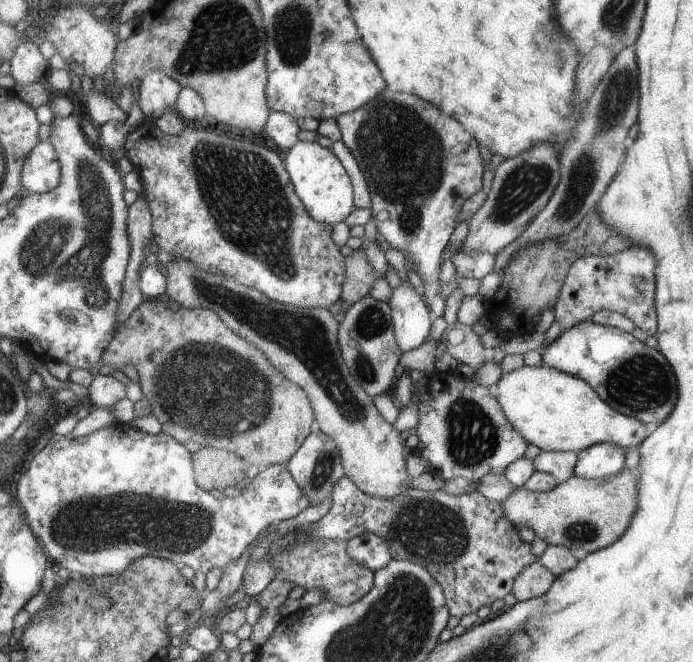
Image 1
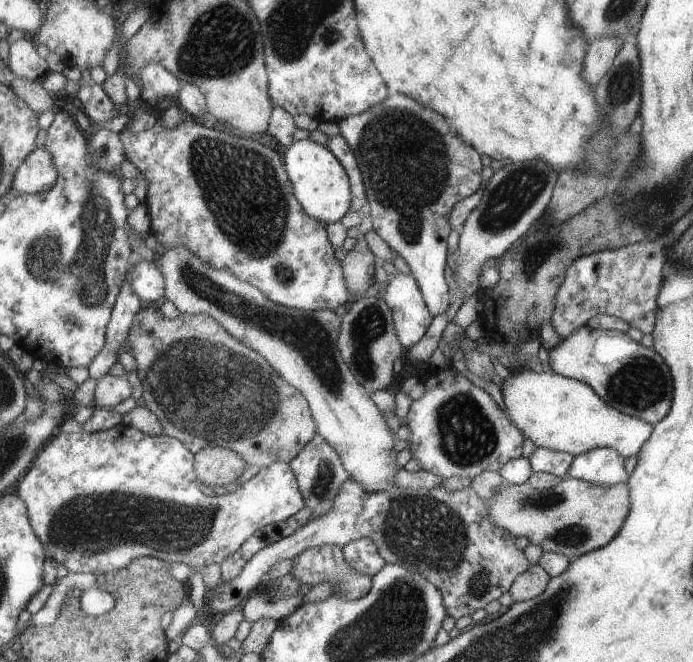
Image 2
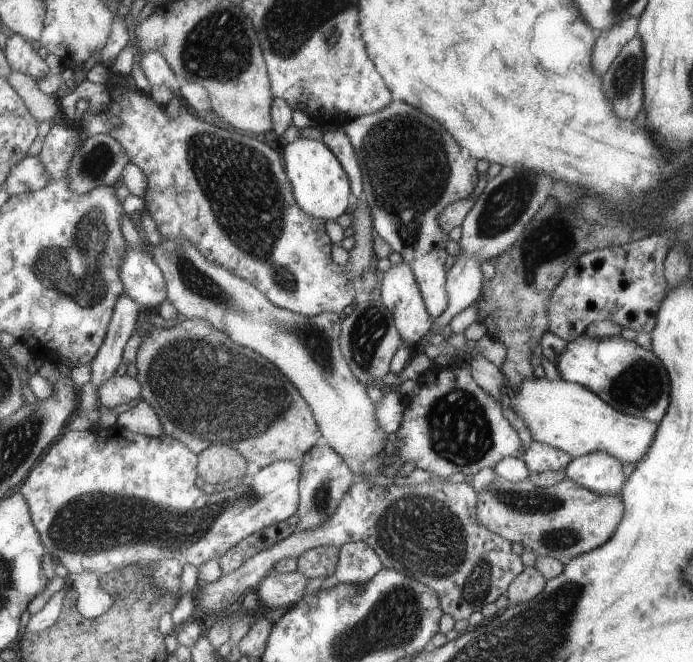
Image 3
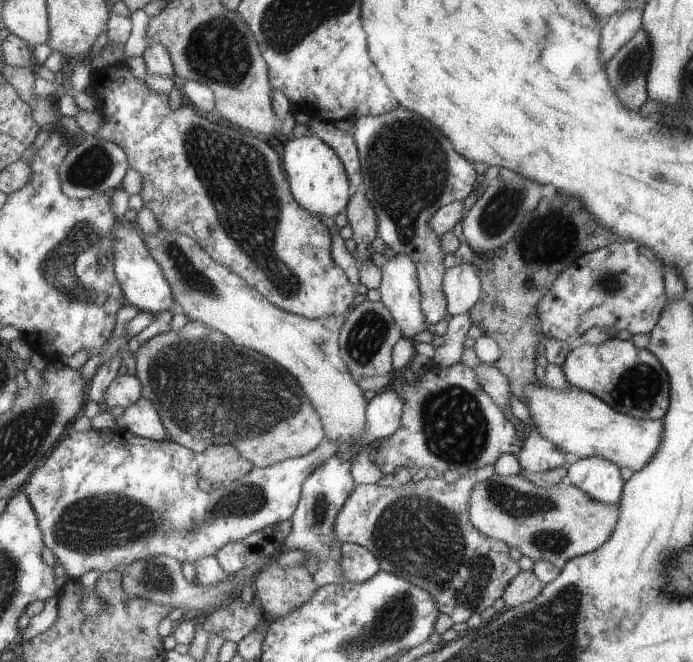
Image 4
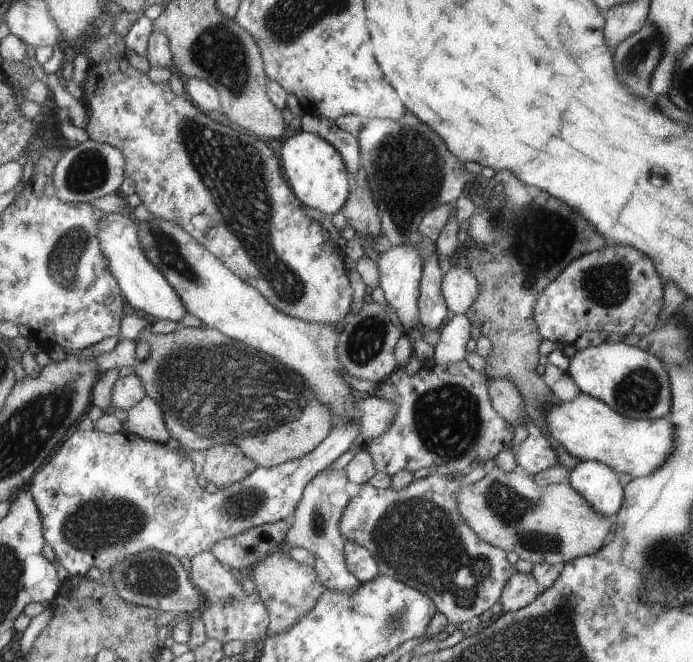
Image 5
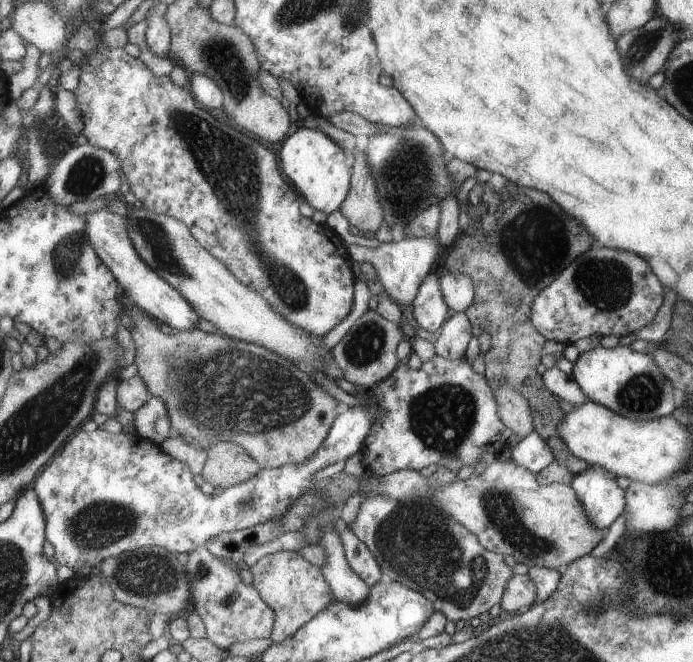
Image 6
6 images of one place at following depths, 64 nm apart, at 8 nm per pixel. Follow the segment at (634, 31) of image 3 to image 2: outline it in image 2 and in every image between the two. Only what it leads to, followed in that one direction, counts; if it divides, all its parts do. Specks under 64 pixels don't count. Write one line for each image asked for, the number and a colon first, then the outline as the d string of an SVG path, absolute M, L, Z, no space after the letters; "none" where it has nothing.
2: M595 40L585 56L585 78L587 84L597 88L605 74L613 68L619 52L621 52L621 42L619 40Z

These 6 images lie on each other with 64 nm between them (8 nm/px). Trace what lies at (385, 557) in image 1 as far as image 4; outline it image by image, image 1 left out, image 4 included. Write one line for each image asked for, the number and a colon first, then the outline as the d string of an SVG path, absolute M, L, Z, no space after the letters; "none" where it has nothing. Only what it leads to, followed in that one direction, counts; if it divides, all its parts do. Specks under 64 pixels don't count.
2: M363 538L353 544L347 544L345 556L347 556L349 564L353 564L355 570L359 570L367 576L379 574L389 564L389 560L381 554L381 548L379 548L379 544L375 544L373 538Z
3: M345 544L341 548L339 570L335 576L323 582L323 590L335 588L337 584L367 584L381 570L385 570L385 564L371 544Z
4: M343 544L343 558L341 558L343 582L365 584L383 570L381 566L383 566L381 558L367 546Z

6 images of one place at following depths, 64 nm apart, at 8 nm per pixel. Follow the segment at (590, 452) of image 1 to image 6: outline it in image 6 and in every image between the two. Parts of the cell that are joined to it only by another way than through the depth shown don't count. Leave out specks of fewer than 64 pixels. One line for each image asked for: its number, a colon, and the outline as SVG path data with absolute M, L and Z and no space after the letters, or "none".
2: M597 448L593 452L581 454L571 470L569 478L587 480L601 486L623 484L631 478L631 472L625 470L625 456L615 448Z
3: M593 452L589 456L575 458L565 474L569 480L575 480L603 496L621 494L629 480L629 474L623 472L623 460L609 452Z
4: M595 456L579 460L567 468L569 468L567 482L573 482L575 486L583 488L595 500L613 506L621 504L627 482L621 476L621 466L615 464L613 460Z
5: M581 462L571 470L569 484L577 488L599 512L617 518L625 504L625 484L621 474L605 462Z
6: M591 466L577 474L573 488L603 532L627 510L627 490L621 488L619 480L603 466Z

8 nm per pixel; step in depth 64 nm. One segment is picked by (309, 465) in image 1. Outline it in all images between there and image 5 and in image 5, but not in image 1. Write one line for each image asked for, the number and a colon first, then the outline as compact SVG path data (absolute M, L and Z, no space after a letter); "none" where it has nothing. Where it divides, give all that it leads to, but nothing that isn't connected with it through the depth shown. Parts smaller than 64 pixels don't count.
2: M317 434L307 444L307 448L291 462L291 468L297 474L297 480L301 484L301 492L305 494L307 506L311 506L315 510L315 516L317 518L321 518L321 516L325 516L325 514L329 514L333 510L335 500L337 500L337 494L341 492L341 486L345 486L345 482L351 480L351 472L347 472L345 462L341 460L341 454L321 434Z
3: M325 442L311 448L303 460L305 460L305 464L301 466L303 478L301 478L301 486L299 486L299 490L301 490L301 510L297 512L297 516L301 516L299 530L309 530L309 528L317 528L317 526L325 524L327 520L331 520L335 516L337 508L341 506L345 494L351 490L351 486L355 486L361 480L353 472L353 468L349 468L349 464L343 460L343 456L337 454Z
4: M337 454L309 476L309 480L303 486L303 498L301 498L301 504L297 506L297 514L291 518L293 534L287 538L281 550L287 552L287 550L299 548L305 554L311 554L311 552L317 554L321 560L319 560L319 570L313 576L313 582L319 588L343 582L343 574L341 574L343 542L335 536L335 524L339 520L341 510L345 508L347 500L353 496L355 490L357 490L357 480L353 474L353 462L351 460L347 462L341 454Z
5: M327 468L325 472L321 472L319 476L315 476L309 484L309 488L305 490L305 496L301 500L301 506L297 508L297 516L295 516L295 526L289 530L289 536L285 538L281 552L289 552L291 548L299 546L309 550L315 556L315 564L313 568L317 570L317 580L321 584L325 584L327 588L339 590L339 592L357 592L361 590L361 586L365 586L351 570L347 564L347 556L345 556L345 546L347 546L347 538L341 534L341 520L345 516L345 510L351 504L351 496L349 496L349 472L347 468L343 472L337 472L335 468Z

